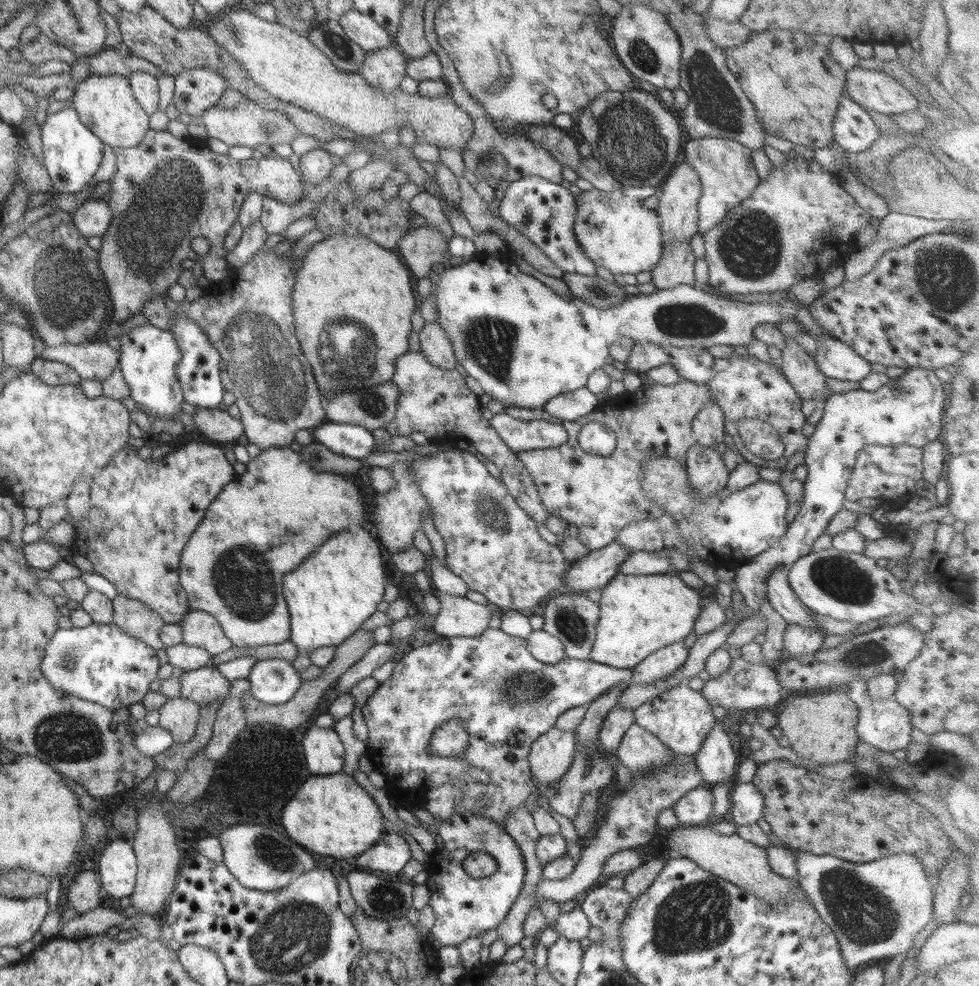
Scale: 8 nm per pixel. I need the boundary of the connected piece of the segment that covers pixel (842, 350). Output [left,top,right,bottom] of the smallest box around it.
[814,335,871,382]

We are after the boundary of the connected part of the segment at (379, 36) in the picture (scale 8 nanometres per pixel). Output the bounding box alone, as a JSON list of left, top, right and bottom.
[337,9,394,52]

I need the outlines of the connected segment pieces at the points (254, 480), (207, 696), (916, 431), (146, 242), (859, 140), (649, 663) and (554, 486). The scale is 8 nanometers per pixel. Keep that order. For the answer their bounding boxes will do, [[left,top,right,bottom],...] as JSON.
[[179,448,368,648],[177,665,230,705],[734,368,950,619],[86,129,307,341],[833,95,882,152],[628,641,688,685],[505,380,710,551]]

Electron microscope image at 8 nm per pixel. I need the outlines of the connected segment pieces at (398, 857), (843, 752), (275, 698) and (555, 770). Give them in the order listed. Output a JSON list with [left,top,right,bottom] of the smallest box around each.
[[356,832,412,874],[777,688,859,769],[246,657,304,705],[527,728,576,785]]

